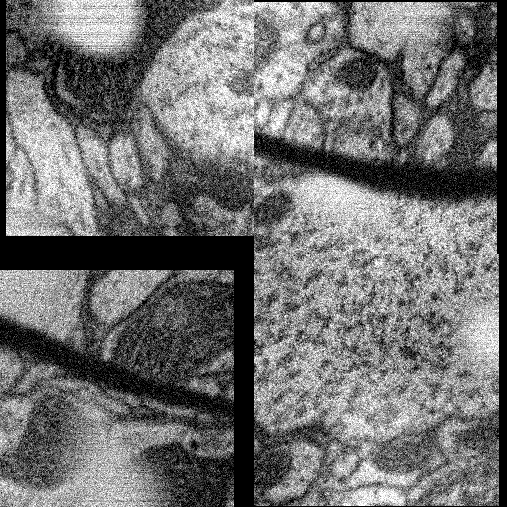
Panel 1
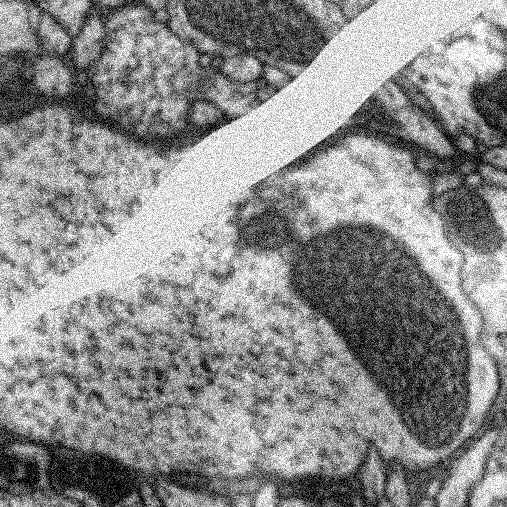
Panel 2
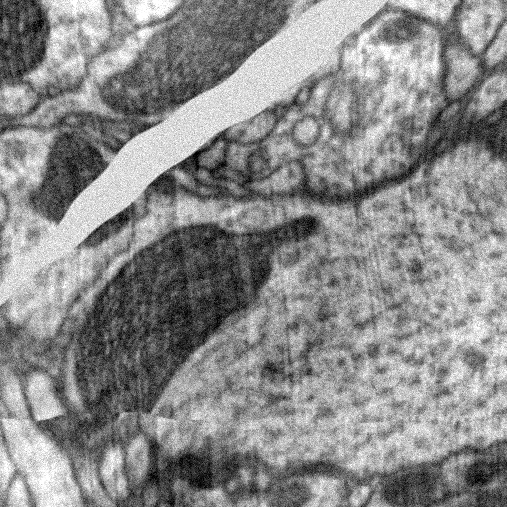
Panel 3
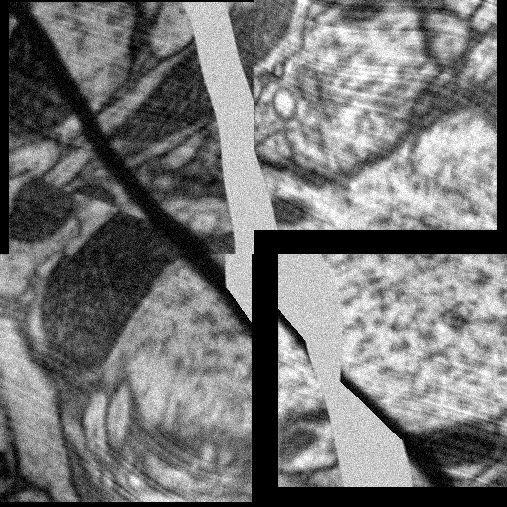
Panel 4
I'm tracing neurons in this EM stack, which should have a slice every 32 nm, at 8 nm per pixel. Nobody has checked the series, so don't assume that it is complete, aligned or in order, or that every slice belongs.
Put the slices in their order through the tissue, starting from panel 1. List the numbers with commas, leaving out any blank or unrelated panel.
1, 3, 4, 2

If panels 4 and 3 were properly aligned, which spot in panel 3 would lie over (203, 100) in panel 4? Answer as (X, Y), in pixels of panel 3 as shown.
(198, 75)

